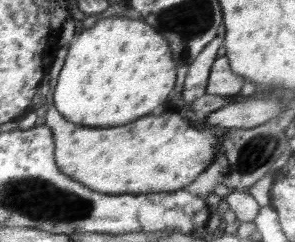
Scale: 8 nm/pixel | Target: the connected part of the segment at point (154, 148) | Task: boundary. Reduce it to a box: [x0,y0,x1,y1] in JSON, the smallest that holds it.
[44,104,228,194]

